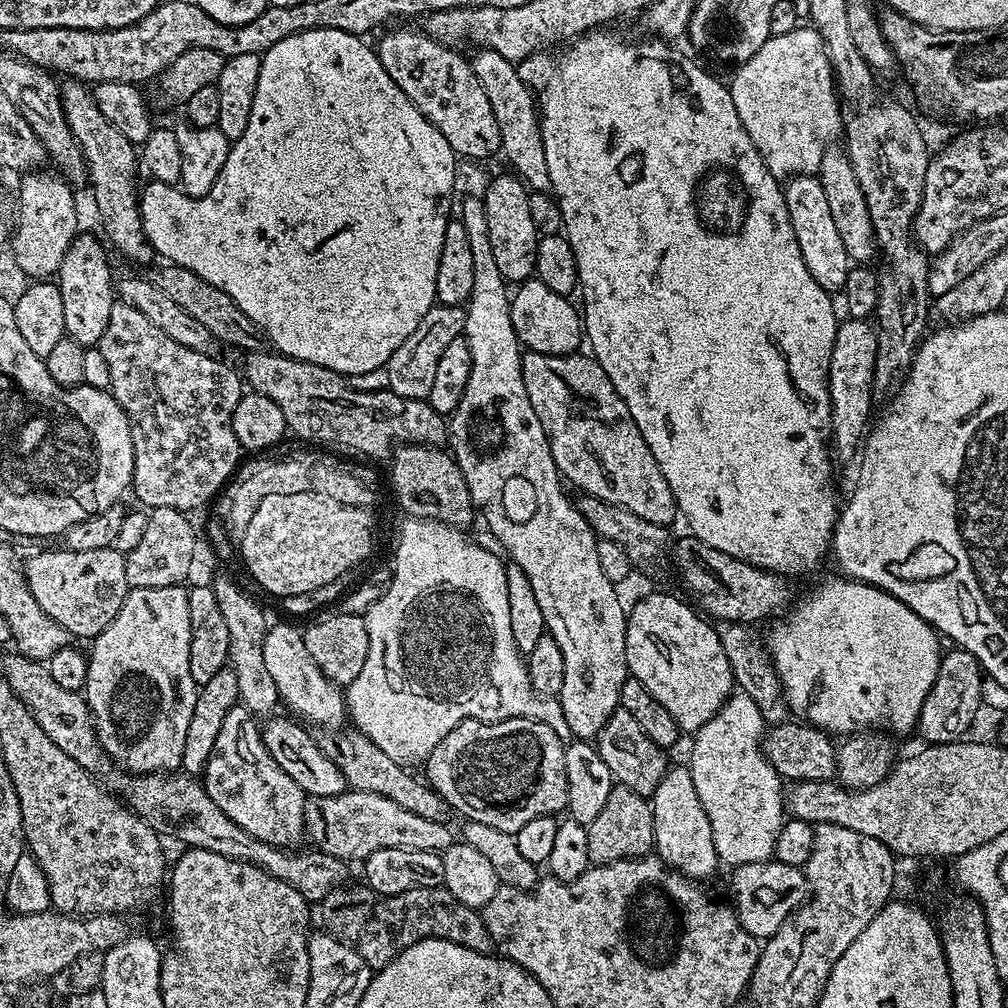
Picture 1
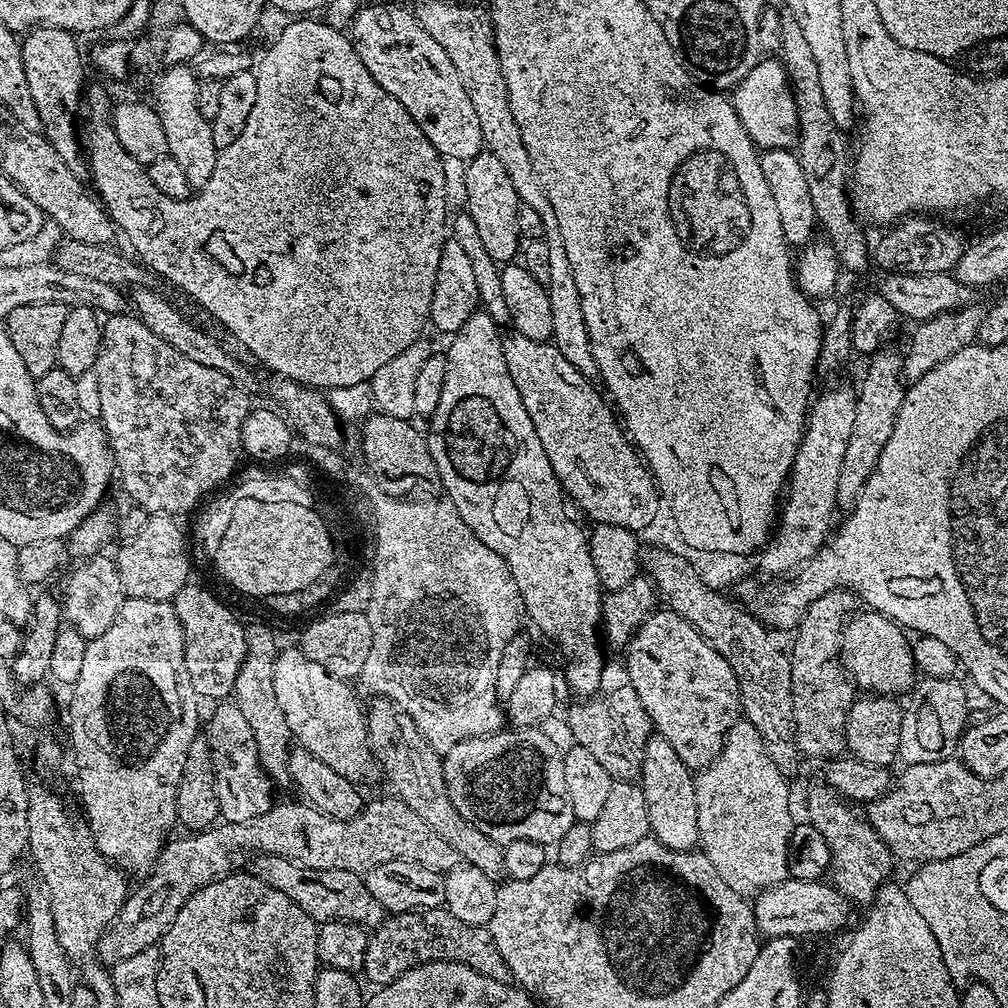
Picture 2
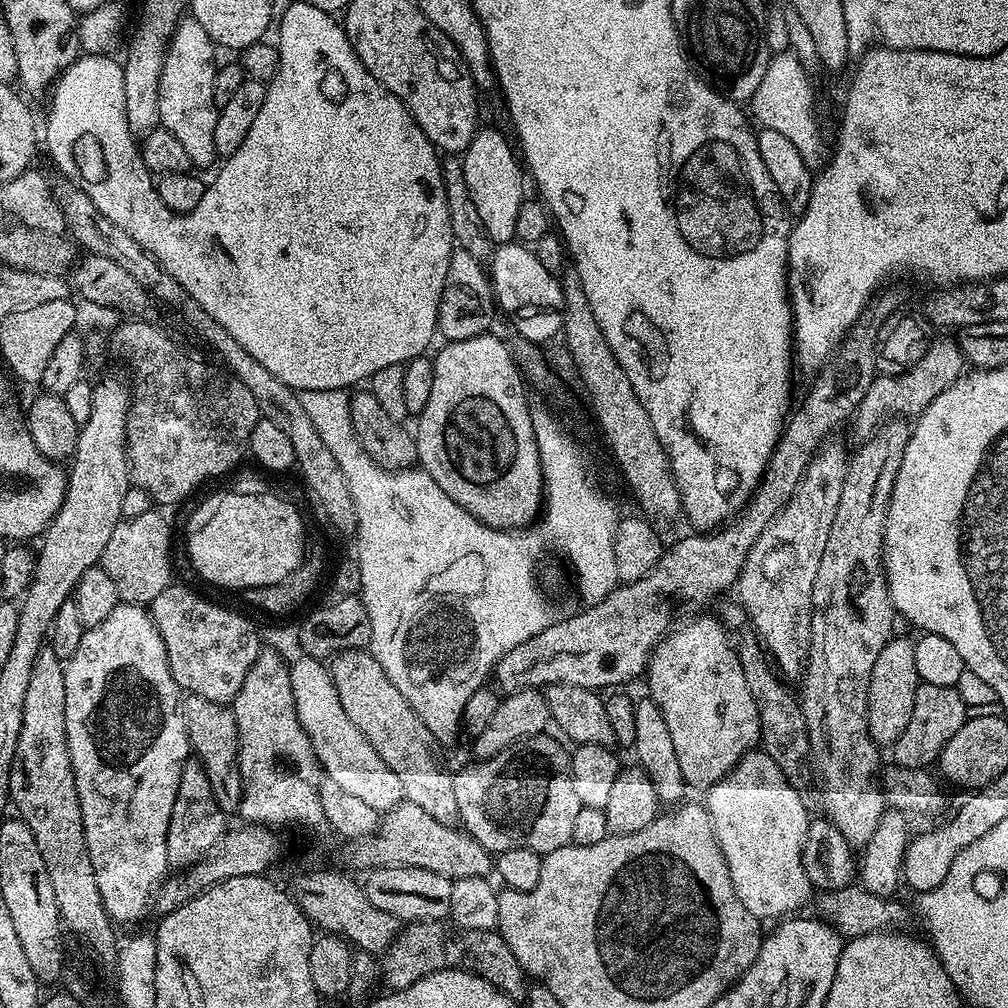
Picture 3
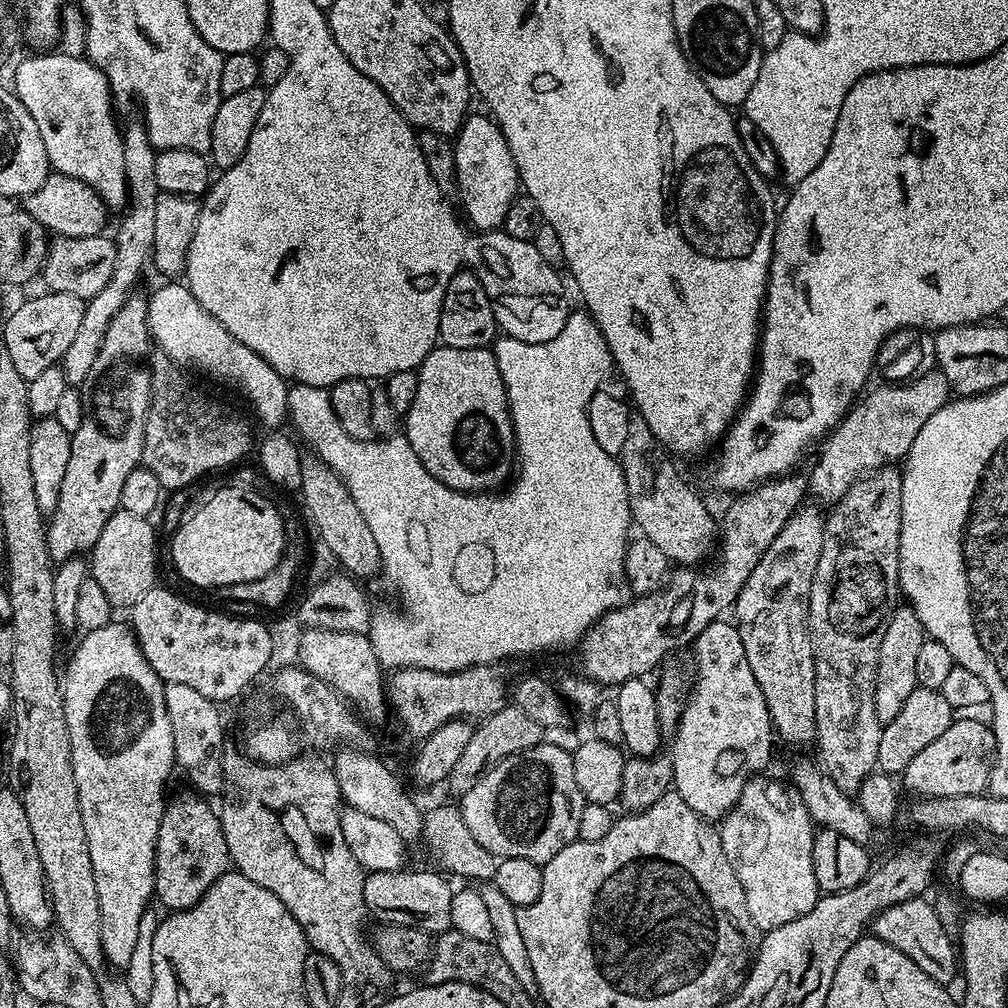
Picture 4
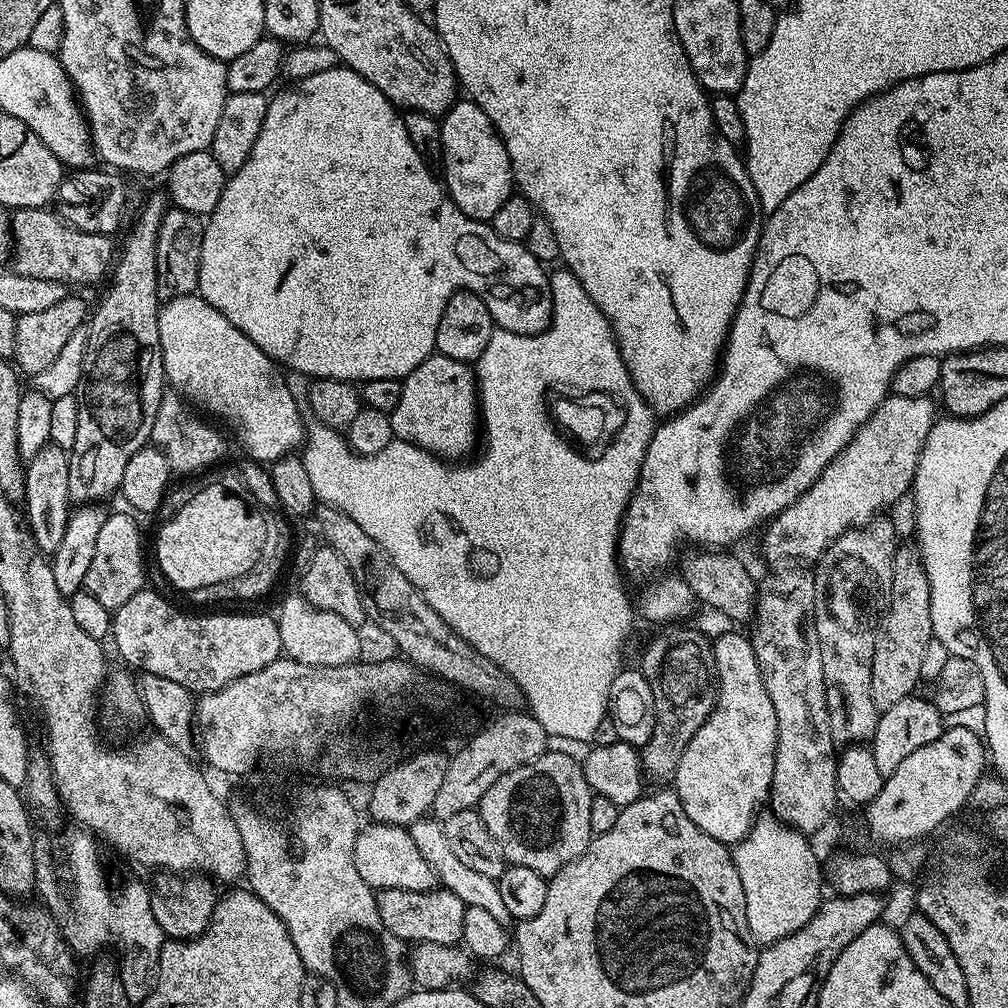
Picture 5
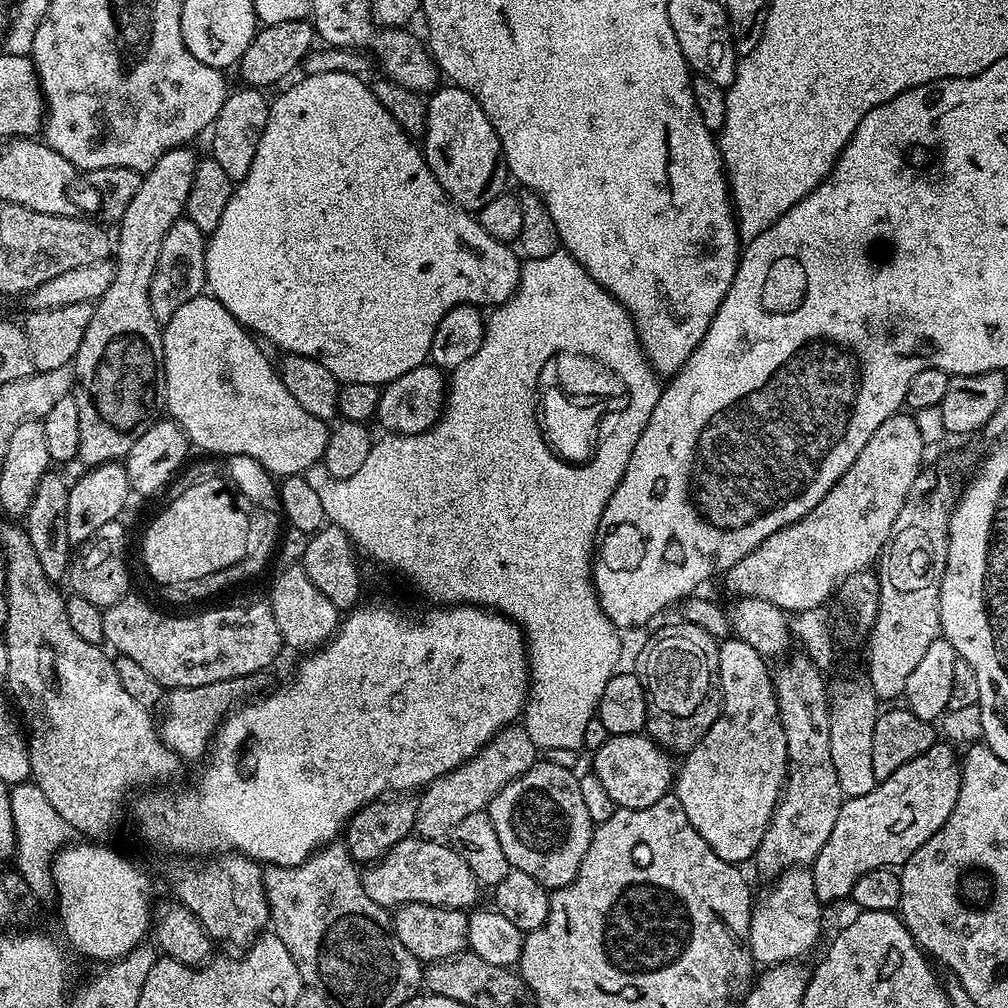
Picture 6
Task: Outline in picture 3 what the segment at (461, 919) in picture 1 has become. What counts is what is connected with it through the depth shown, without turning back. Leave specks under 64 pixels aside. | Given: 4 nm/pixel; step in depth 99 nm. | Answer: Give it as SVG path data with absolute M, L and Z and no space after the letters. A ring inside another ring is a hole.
M412 922L401 927L396 940L382 956L382 980L388 983L389 989L414 986L423 976L447 968L462 968L465 972L473 972L486 982L498 986L508 997L517 1002L526 996L526 973L520 967L518 958L514 958L514 950L506 946L499 931L466 930L455 926L440 928L436 922Z

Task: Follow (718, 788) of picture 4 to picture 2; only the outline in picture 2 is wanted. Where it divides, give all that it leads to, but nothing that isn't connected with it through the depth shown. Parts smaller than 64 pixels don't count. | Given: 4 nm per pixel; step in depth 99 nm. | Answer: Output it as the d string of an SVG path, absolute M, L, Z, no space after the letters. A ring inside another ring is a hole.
M671 610L660 611L653 611L651 616L647 616L640 629L632 636L631 643L626 646L626 653L628 652L626 680L634 686L634 690L638 690L638 698L642 698L642 702L646 705L653 729L662 738L666 738L670 746L674 746L678 758L682 758L686 767L699 770L714 762L733 724L741 719L742 701L738 678L730 662L726 662L726 658L722 658L722 654L718 654L712 643L694 625L686 622L686 618Z

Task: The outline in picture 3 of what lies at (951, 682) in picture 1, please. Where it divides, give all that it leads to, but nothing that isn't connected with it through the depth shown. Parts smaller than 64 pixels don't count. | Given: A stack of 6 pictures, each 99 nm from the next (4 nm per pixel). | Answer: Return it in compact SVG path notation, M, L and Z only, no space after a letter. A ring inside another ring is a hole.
M921 683L914 694L914 714L910 714L910 722L906 730L891 745L891 763L907 768L928 768L932 763L939 761L940 751L958 734L966 719L966 705L959 696L955 687L934 686Z

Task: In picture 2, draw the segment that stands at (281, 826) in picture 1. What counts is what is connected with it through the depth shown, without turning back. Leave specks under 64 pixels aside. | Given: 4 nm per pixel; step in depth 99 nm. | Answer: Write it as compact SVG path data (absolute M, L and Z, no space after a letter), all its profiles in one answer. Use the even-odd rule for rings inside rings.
M220 702L213 708L216 709L212 717L206 720L206 739L214 758L214 786L220 816L229 824L246 822L246 818L258 818L258 814L266 814L266 810L272 808L274 797L273 781L258 758L254 730L250 730L250 722L246 722L242 710L238 710L234 702Z

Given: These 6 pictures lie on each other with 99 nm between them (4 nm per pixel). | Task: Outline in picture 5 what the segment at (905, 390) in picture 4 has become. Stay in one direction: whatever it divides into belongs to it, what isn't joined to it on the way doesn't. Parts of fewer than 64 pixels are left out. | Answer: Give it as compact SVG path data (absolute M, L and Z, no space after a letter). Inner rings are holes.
M889 394L830 466L822 470L814 486L767 521L763 529L765 558L788 560L784 562L819 561L842 534L851 528L863 528L877 519L883 508L907 497L920 452L938 414L930 401L928 396L902 398Z

